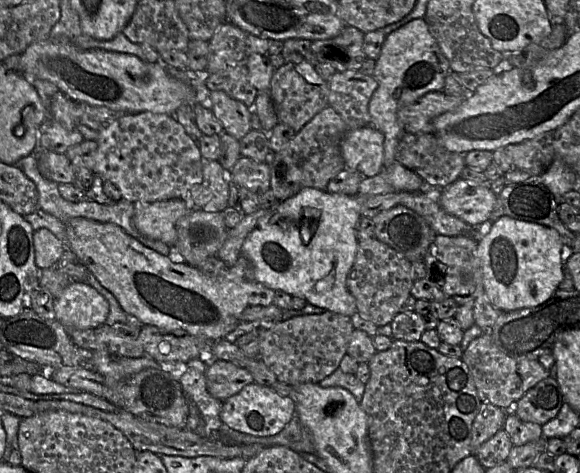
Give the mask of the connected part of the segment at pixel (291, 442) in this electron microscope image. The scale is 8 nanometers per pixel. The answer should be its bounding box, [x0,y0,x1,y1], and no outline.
[261,414,316,454]

